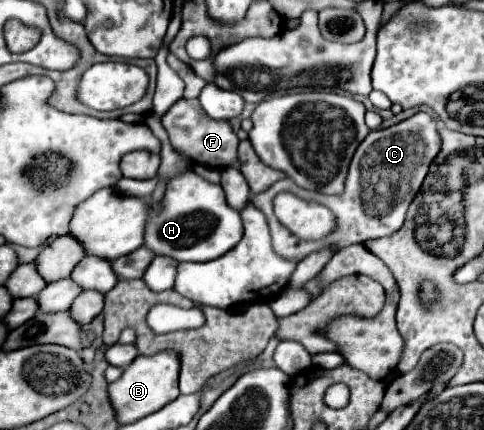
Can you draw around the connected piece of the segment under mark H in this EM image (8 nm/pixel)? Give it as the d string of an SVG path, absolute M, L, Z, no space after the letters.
M194 171L170 177L166 183L166 193L156 211L150 205L144 247L154 255L174 257L176 261L212 261L226 251L230 251L242 239L242 221L236 209L230 209L224 189L218 183L210 183L196 175Z

